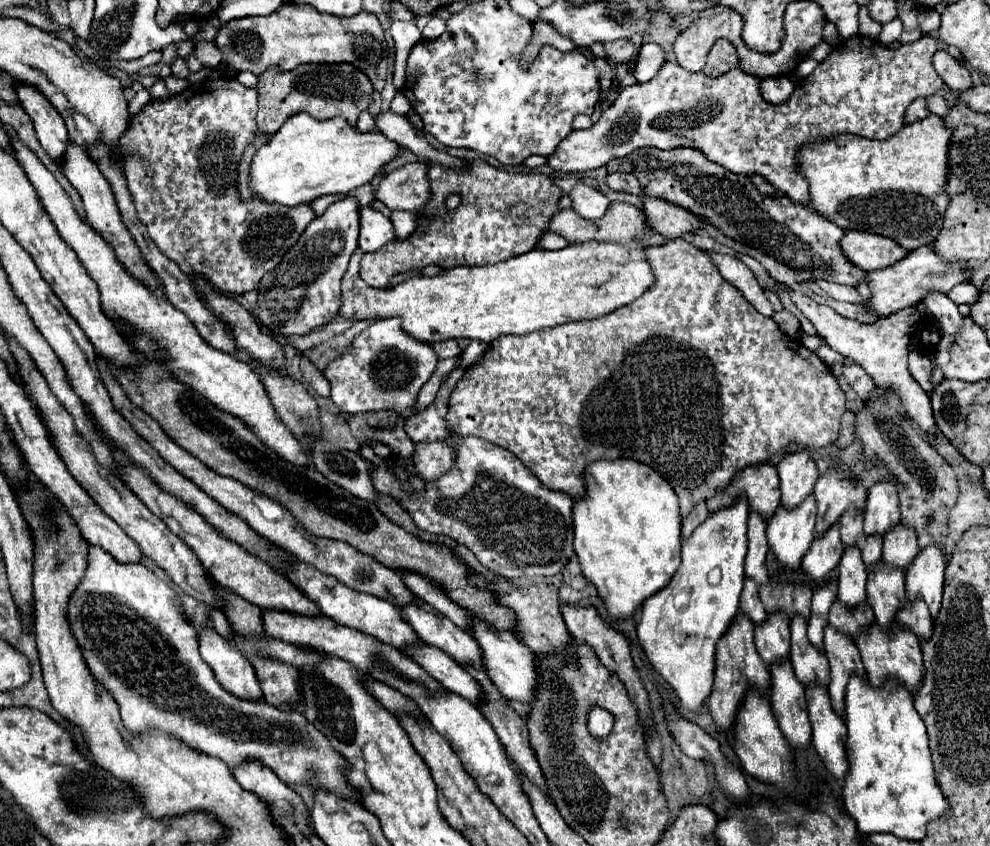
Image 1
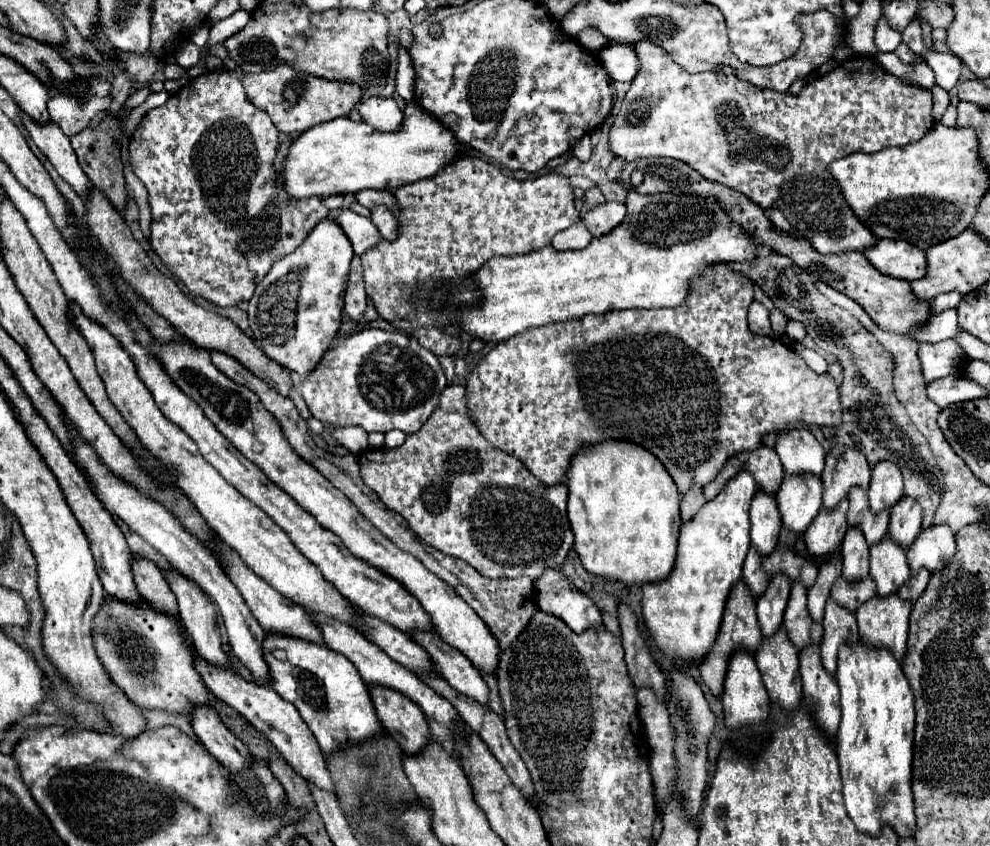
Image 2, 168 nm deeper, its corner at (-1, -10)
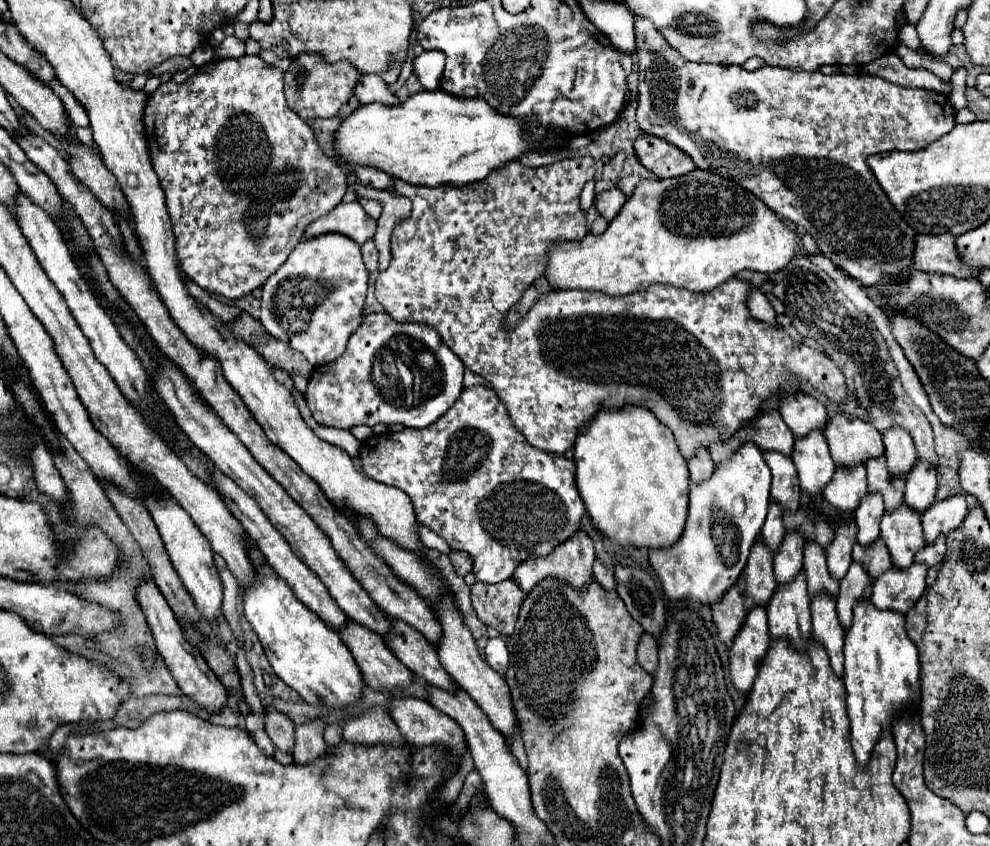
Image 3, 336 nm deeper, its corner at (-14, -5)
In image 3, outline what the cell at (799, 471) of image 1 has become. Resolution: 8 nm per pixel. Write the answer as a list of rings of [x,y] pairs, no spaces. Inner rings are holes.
[[[801,389],[793,395],[791,391],[779,395],[779,413],[795,437],[803,437],[813,429],[825,429],[827,423],[825,405]]]

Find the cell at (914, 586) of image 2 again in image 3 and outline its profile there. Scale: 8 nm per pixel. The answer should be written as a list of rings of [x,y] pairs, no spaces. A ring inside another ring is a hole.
[[[941,535],[941,537],[937,537],[935,543],[923,547],[923,551],[919,551],[915,555],[915,561],[923,561],[923,563],[927,563],[927,567],[933,567],[943,561],[943,555],[945,555],[945,537]]]

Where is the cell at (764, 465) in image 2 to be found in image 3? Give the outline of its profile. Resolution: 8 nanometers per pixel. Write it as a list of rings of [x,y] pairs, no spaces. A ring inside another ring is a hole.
[[[773,409],[773,411],[759,413],[753,421],[749,421],[749,425],[745,425],[743,429],[737,429],[729,441],[711,443],[709,453],[713,461],[719,465],[725,461],[725,457],[731,457],[731,453],[735,453],[745,441],[753,441],[763,451],[775,449],[791,455],[795,437],[791,429],[787,429],[783,417]]]

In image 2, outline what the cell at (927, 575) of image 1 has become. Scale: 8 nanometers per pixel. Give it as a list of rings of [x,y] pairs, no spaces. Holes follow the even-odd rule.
[[[932,526],[930,530],[922,530],[918,534],[918,542],[906,552],[912,576],[918,576],[922,568],[930,574],[942,572],[942,568],[954,556],[954,534],[948,526]]]

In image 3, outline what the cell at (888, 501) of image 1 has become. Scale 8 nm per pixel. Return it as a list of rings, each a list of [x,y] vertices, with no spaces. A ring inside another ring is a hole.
[[[895,425],[883,433],[883,443],[885,443],[885,457],[891,475],[907,475],[917,459],[917,451],[911,435],[903,427]]]

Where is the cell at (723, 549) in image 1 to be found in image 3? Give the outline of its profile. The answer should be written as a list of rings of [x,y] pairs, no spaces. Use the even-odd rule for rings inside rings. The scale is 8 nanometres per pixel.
[[[751,441],[739,447],[727,461],[717,465],[709,479],[701,483],[691,483],[689,487],[689,515],[685,523],[685,531],[681,533],[679,541],[667,549],[651,549],[649,561],[659,575],[663,583],[663,591],[671,601],[687,599],[691,603],[715,603],[727,587],[731,587],[739,573],[743,571],[749,549],[755,543],[757,535],[761,533],[763,521],[767,517],[769,507],[769,487],[771,487],[771,473],[763,459],[763,453],[759,447],[755,447]]]

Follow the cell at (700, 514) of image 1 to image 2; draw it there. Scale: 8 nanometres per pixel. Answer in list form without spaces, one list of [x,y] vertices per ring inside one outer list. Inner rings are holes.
[[[690,488],[684,496],[682,496],[682,504],[680,504],[680,510],[682,510],[682,522],[690,522],[698,512],[700,508],[706,504],[706,498],[702,494],[700,488]]]

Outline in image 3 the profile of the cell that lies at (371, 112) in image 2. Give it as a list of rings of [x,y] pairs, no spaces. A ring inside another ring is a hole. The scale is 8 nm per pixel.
[[[363,73],[355,85],[355,97],[367,105],[367,103],[383,103],[383,105],[395,105],[399,99],[387,89],[385,81],[375,73]]]

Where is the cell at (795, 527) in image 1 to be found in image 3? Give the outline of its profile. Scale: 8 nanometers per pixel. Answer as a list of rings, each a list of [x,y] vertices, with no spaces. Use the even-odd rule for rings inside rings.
[[[811,431],[805,437],[797,437],[793,445],[793,461],[799,471],[801,489],[811,497],[819,495],[835,473],[835,463],[829,455],[823,431]]]

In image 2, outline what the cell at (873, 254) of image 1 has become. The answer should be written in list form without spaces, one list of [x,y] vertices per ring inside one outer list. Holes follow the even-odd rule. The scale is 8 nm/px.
[[[880,240],[864,250],[866,260],[882,274],[890,278],[900,278],[912,282],[914,278],[922,278],[926,270],[926,256],[916,246],[908,242],[890,242]]]

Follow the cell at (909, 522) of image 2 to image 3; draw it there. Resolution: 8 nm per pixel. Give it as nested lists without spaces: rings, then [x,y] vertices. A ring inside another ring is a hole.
[[[917,459],[913,469],[907,475],[905,485],[905,505],[923,513],[933,501],[937,493],[937,471],[929,461]]]

